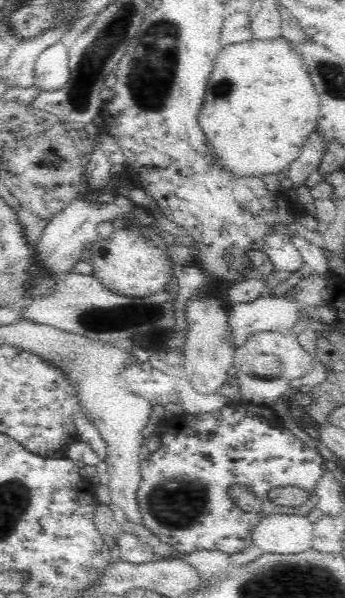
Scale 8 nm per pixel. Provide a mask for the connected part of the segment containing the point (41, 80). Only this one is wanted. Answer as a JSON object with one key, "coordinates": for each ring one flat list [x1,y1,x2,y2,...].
{"coordinates":[[60,40,38,55,35,67,35,84,39,91,60,90,70,78,68,41]]}

